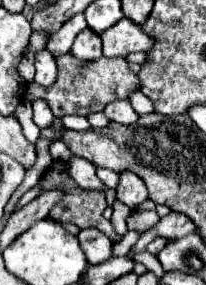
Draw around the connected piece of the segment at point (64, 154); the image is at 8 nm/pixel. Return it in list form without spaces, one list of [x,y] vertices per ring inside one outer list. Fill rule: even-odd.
[[[56,141],[56,143],[52,143],[52,147],[50,147],[50,153],[52,153],[52,159],[54,161],[68,161],[70,157],[72,157],[72,153],[70,153],[70,149],[62,143],[62,141]]]

